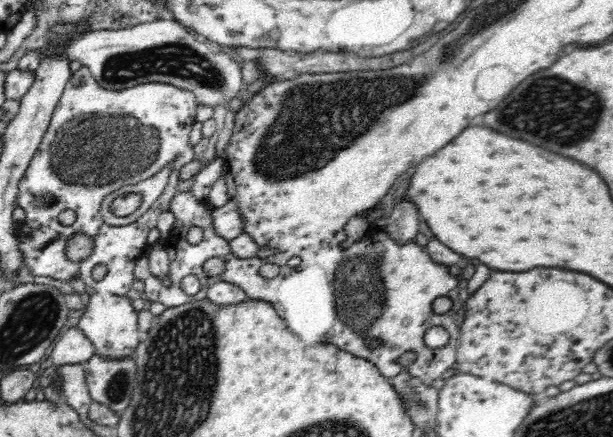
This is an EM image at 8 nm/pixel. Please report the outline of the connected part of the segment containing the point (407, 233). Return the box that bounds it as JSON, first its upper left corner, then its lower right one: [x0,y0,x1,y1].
[386,203,418,243]

